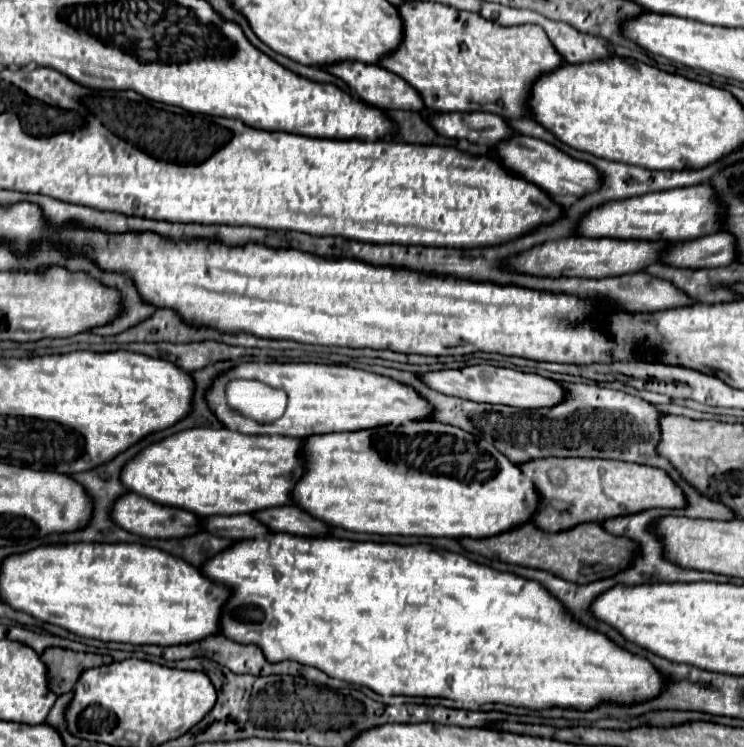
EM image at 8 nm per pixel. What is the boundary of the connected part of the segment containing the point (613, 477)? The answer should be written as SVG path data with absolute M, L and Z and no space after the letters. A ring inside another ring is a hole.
M546 458L546 460L530 460L530 464L520 466L522 472L534 480L542 502L546 502L538 514L534 516L534 524L542 530L548 532L564 532L570 530L578 524L584 522L596 522L602 524L610 518L616 516L628 516L628 514L638 514L650 508L686 508L688 500L682 488L662 470L652 468L652 466L642 466L642 464L626 464L618 460L578 460L578 458ZM552 468L562 468L566 480L564 482L552 482L548 472Z

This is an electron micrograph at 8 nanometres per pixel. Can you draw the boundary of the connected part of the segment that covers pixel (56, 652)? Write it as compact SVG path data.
M46 648L40 654L40 660L48 668L48 688L56 696L70 692L80 676L80 672L112 662L110 656L72 652L72 650L64 650L64 648Z

